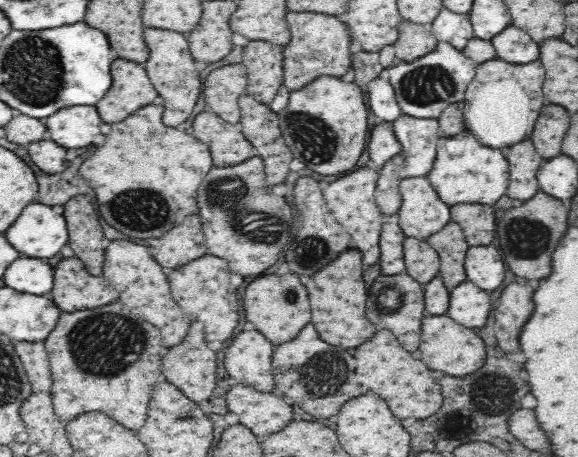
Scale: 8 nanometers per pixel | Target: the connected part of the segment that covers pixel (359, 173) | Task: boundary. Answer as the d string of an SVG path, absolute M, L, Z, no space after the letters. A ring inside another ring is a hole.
M356 169L350 175L330 183L324 189L324 199L328 203L328 209L336 215L338 221L344 221L346 231L352 235L354 241L354 248L360 249L362 256L362 263L372 265L378 261L380 257L380 248L378 239L380 239L380 229L382 229L382 213L374 201L374 189L376 189L376 179L378 173L372 169ZM374 219L374 221L372 221Z

